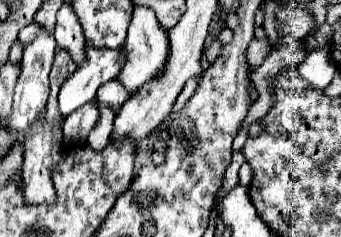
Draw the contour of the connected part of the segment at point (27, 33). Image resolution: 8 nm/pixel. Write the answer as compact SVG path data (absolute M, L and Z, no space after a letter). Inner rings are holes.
M30 23L28 27L24 27L24 29L20 31L18 39L20 39L24 45L28 45L28 43L32 43L32 41L36 39L36 35L38 35L40 31L46 31L46 27L40 25L40 23Z

